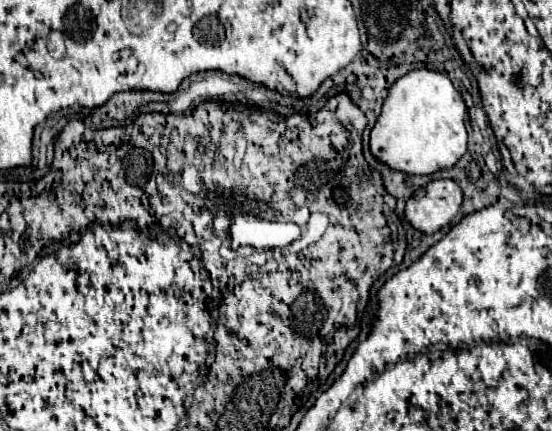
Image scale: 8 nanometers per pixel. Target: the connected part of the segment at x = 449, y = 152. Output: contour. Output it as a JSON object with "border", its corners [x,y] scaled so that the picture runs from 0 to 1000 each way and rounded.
{"border":[[[772,158],[746,162],[707,200],[692,260],[670,306],[670,353],[692,381],[736,404],[786,404],[793,394],[819,390],[844,353],[841,265],[844,265],[844,241],[833,213],[819,200],[812,176]]]}

